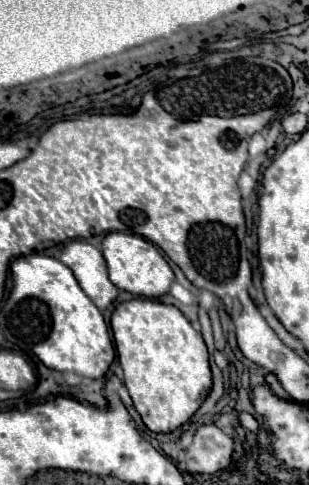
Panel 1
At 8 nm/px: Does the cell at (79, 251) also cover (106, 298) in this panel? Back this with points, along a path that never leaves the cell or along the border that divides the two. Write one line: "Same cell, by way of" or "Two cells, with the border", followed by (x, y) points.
Same cell, by way of (107, 293)

